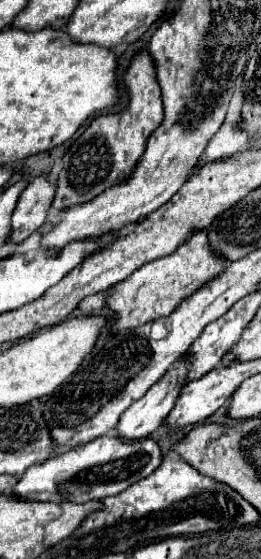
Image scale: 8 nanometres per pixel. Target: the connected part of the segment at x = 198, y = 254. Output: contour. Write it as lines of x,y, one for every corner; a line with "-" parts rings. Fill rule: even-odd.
208,230
196,232
174,254
144,264
124,282
114,286
114,294
108,298
108,308
116,312
112,330
120,332
124,328
136,328
150,320
170,316
182,300
186,300
188,296
192,296
192,292
198,292
204,284
214,280
226,268
226,264
228,260
212,250
208,242

